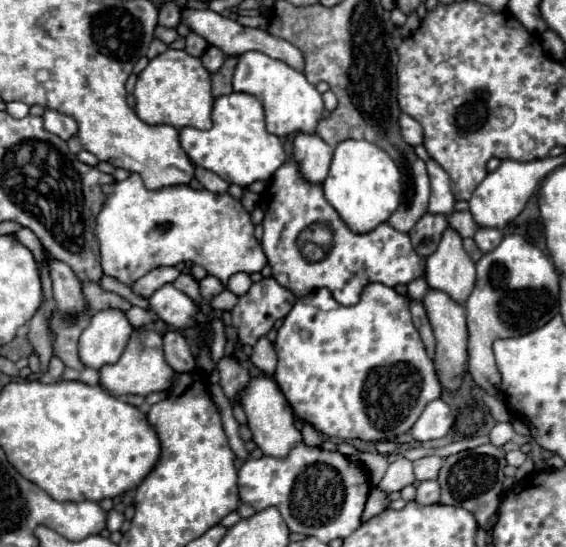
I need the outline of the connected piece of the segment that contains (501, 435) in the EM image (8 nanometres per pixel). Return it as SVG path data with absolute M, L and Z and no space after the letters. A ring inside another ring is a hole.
M497 423L491 431L491 443L493 445L503 445L507 441L517 441L517 443L523 443L523 439L513 431L511 423Z

